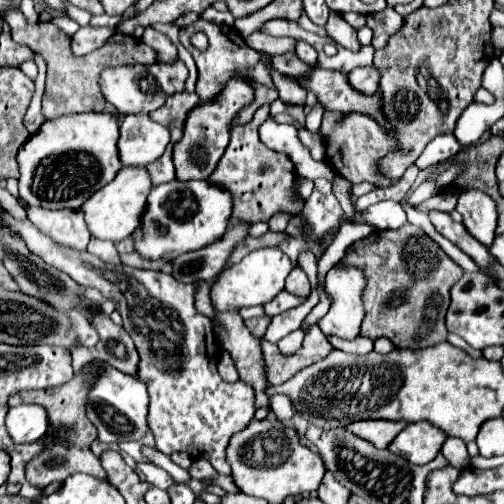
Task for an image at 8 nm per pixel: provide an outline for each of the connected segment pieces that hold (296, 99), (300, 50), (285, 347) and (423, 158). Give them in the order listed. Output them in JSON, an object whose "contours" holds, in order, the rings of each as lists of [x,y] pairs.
{"contours":[[[[271,70],[271,76],[273,76],[273,82],[275,82],[275,86],[277,86],[279,98],[281,98],[285,104],[305,106],[305,96],[307,96],[307,92],[305,92],[295,80],[291,80],[289,76],[279,74],[277,70]]],[[[303,40],[297,42],[297,52],[295,54],[299,56],[299,60],[303,60],[309,66],[315,66],[317,64],[317,52],[307,42],[303,42]]],[[[299,328],[299,330],[295,330],[295,332],[291,332],[291,334],[287,334],[283,340],[279,340],[277,342],[277,346],[279,346],[279,350],[281,352],[285,352],[285,354],[293,354],[299,346],[301,346],[301,342],[303,342],[303,330]]],[[[443,134],[443,136],[435,136],[425,150],[421,152],[421,156],[415,160],[415,166],[425,170],[433,164],[439,164],[451,156],[455,156],[461,150],[461,144],[457,142],[457,138],[453,134]]]]}

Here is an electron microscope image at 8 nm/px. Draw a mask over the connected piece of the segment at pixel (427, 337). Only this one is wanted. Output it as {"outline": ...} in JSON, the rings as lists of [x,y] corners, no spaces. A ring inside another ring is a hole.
{"outline":[[[405,224],[397,230],[379,230],[371,234],[367,240],[353,242],[341,260],[349,268],[359,268],[365,274],[367,286],[363,290],[363,306],[365,306],[365,320],[361,324],[361,334],[369,336],[371,340],[379,336],[387,336],[393,340],[397,348],[427,348],[447,340],[445,328],[445,314],[449,308],[449,290],[451,286],[463,276],[463,270],[449,260],[449,256],[433,242],[423,230],[413,224]]]}

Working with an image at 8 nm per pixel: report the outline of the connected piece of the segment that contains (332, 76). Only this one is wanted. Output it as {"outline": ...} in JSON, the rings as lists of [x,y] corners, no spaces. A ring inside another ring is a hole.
{"outline":[[[311,68],[309,76],[305,80],[299,80],[299,84],[303,84],[303,88],[311,90],[317,96],[317,100],[323,104],[323,108],[327,108],[327,110],[361,112],[361,114],[373,116],[383,128],[391,126],[381,112],[379,96],[373,98],[373,96],[355,92],[347,84],[347,76],[343,72]]]}

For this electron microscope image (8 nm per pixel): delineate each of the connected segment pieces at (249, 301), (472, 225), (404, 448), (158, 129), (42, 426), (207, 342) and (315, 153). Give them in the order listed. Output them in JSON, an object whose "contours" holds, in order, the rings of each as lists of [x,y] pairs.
{"contours":[[[[261,248],[249,252],[239,264],[225,268],[219,274],[219,280],[211,284],[211,304],[217,312],[231,312],[231,310],[241,310],[257,304],[265,304],[273,300],[285,286],[285,278],[291,272],[293,264],[289,258],[279,250],[279,248]]],[[[467,190],[459,194],[459,202],[455,208],[463,216],[463,226],[475,240],[485,244],[487,248],[495,240],[495,228],[497,228],[497,212],[495,202],[479,190]]],[[[415,422],[407,424],[403,432],[397,434],[397,438],[389,444],[389,450],[413,464],[427,464],[439,454],[445,438],[447,436],[433,424]]],[[[129,114],[121,122],[119,160],[123,166],[147,166],[161,158],[169,144],[169,130],[145,114]]],[[[37,404],[9,408],[5,418],[7,434],[15,444],[37,442],[47,432],[47,412]]],[[[5,214],[3,224],[9,226],[13,232],[17,232],[27,242],[27,248],[33,254],[41,256],[47,264],[69,274],[81,286],[97,288],[107,300],[115,302],[117,312],[123,318],[123,328],[131,334],[133,342],[139,350],[139,356],[141,356],[137,376],[147,384],[147,390],[149,390],[151,402],[149,402],[147,422],[149,422],[149,428],[155,436],[155,448],[163,454],[189,452],[193,460],[205,458],[211,462],[211,466],[217,472],[229,474],[231,470],[225,462],[225,448],[227,448],[229,438],[235,432],[243,430],[251,422],[251,418],[255,416],[255,392],[251,392],[251,386],[243,384],[243,380],[229,384],[219,376],[219,372],[217,372],[217,360],[219,360],[217,338],[213,336],[211,320],[207,316],[199,314],[193,306],[195,284],[183,284],[165,272],[137,270],[137,268],[129,268],[123,264],[117,264],[117,266],[105,264],[105,262],[97,260],[97,256],[91,256],[89,252],[77,252],[73,248],[65,248],[65,246],[55,244],[49,236],[41,234],[29,220],[19,222],[19,220],[11,218],[9,214]]],[[[307,129],[298,130],[299,138],[304,146],[306,146],[312,158],[316,161],[325,159],[325,143],[318,134],[312,134]]]]}

